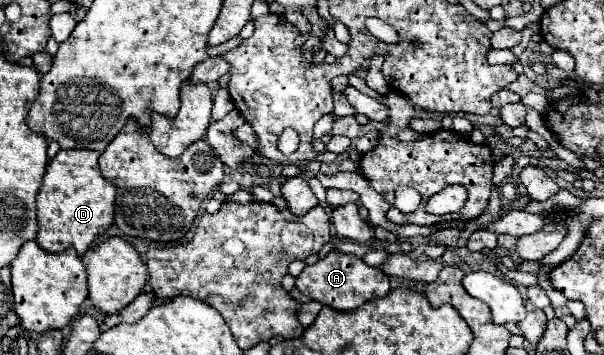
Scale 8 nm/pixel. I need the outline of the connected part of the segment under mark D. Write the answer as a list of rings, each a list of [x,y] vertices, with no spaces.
[[[60,150],[48,164],[42,188],[38,192],[38,246],[46,252],[64,252],[74,248],[78,256],[104,234],[114,220],[116,186],[104,180],[98,168],[98,152],[94,150]]]

